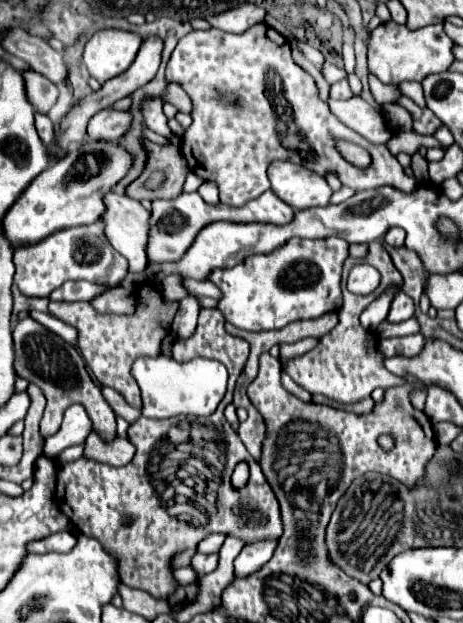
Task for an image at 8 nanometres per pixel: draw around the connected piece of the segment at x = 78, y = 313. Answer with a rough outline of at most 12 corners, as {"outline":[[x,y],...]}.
{"outline":[[152,284],[134,314],[50,302],[102,386],[142,408],[136,356],[158,356],[178,302]]}

